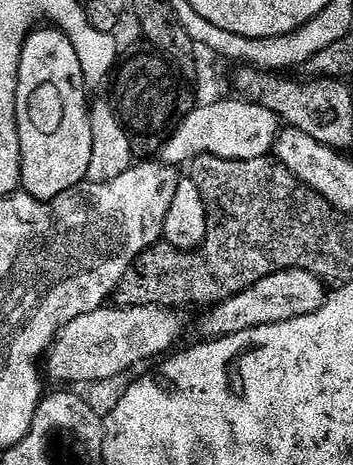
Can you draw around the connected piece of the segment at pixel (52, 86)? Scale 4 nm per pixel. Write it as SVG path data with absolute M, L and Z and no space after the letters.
M36 29L27 36L20 61L19 84L16 94L16 123L20 137L21 187L34 199L56 199L61 193L79 186L90 173L90 159L93 157L93 133L89 98L83 88L85 68L80 59L75 40L64 35L62 30Z

